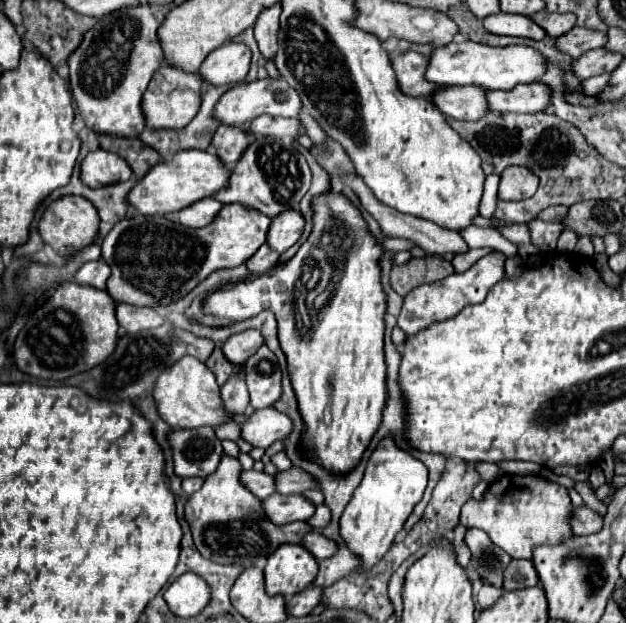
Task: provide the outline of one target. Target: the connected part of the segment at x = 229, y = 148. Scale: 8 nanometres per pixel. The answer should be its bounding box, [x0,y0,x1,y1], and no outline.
[211,125,255,165]

